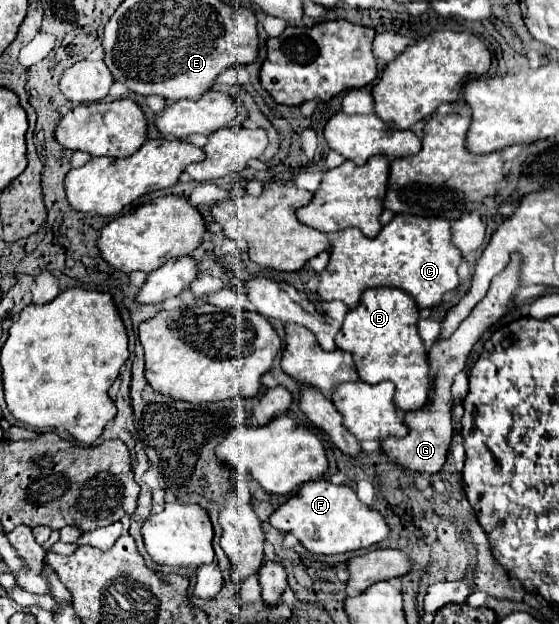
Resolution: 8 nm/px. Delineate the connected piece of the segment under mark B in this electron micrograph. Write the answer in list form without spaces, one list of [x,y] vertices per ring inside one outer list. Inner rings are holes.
[[[398,288],[366,290],[360,304],[348,310],[342,330],[336,334],[336,346],[354,356],[354,364],[362,382],[380,384],[390,380],[396,386],[394,402],[398,410],[416,410],[428,402],[430,378],[428,358],[422,338],[418,336],[418,308],[412,296]]]

